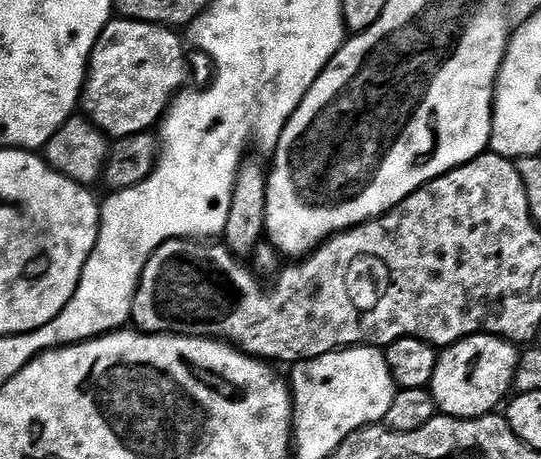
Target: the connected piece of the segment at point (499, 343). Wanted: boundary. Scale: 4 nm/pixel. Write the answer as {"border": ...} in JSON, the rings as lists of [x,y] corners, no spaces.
{"border":[[[475,333],[456,345],[448,345],[439,354],[437,371],[429,386],[435,408],[445,417],[490,417],[499,404],[502,406],[512,396],[520,368],[520,346],[494,333]]]}

